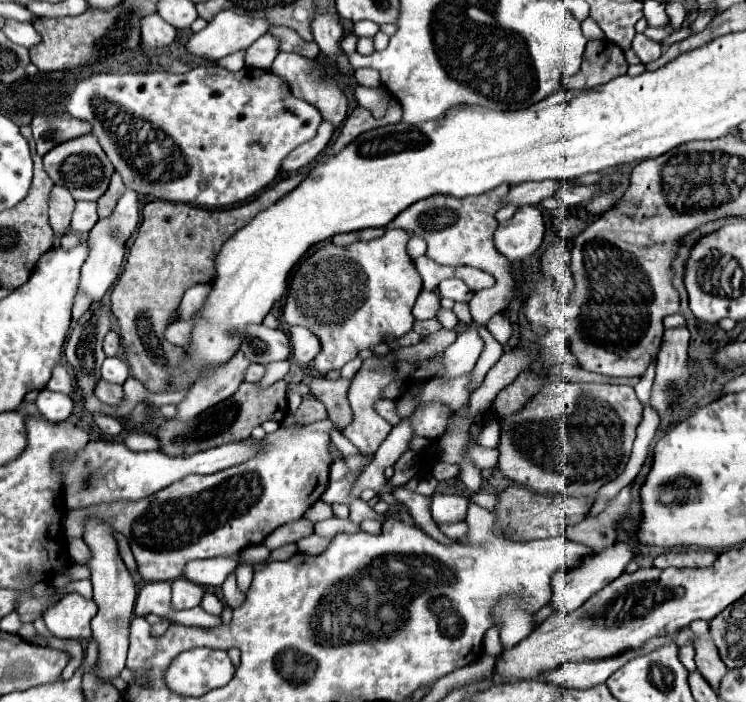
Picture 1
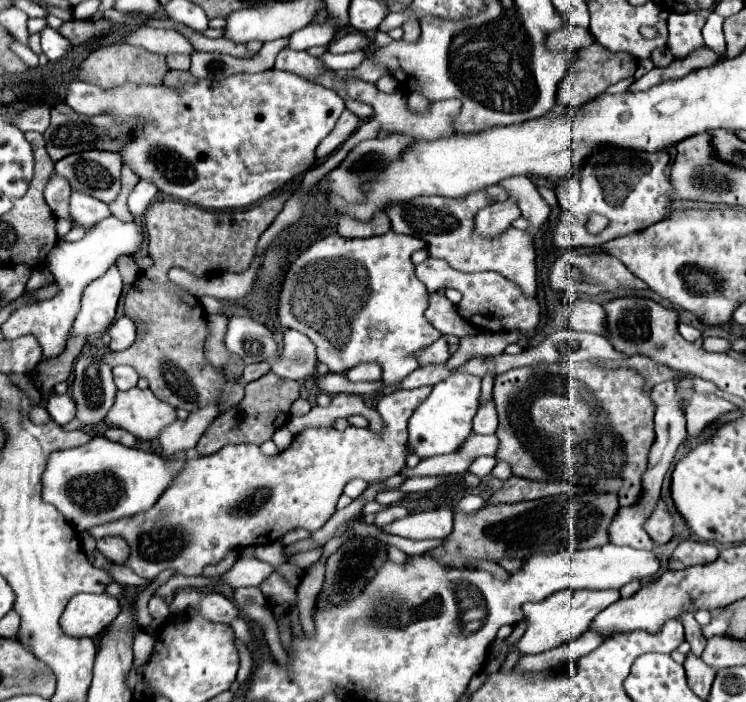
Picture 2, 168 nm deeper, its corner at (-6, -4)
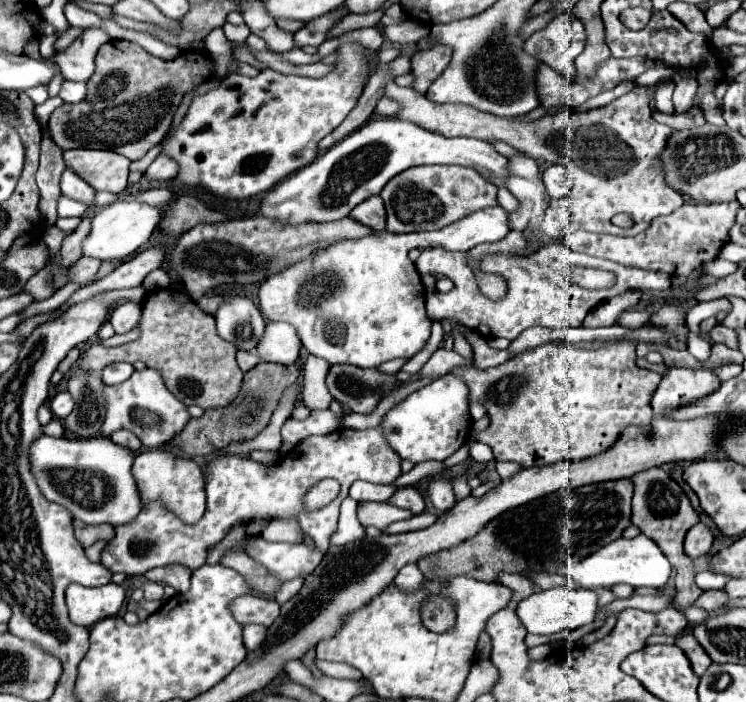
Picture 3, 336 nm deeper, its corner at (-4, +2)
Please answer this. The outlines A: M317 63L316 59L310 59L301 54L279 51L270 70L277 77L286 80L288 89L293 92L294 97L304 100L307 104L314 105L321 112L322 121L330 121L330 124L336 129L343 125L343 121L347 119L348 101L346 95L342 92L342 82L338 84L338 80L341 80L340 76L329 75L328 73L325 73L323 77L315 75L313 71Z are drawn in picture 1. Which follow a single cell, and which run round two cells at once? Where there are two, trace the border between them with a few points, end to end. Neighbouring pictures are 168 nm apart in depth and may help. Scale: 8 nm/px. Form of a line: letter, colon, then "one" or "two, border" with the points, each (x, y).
A: one

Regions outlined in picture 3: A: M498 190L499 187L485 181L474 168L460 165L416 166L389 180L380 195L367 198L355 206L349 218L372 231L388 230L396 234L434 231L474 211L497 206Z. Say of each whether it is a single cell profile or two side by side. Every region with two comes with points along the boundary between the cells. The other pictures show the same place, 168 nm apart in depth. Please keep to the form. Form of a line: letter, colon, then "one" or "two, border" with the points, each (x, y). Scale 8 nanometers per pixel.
A: two, border (380, 195), (386, 214), (385, 229)

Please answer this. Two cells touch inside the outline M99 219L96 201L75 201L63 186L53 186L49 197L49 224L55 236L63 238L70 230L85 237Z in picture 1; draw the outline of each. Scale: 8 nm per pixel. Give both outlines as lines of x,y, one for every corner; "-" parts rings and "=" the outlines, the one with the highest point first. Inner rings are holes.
53,186
49,197
49,224
55,236
63,238
70,231
75,200
63,186
=
75,201
70,230
85,237
99,219
96,201

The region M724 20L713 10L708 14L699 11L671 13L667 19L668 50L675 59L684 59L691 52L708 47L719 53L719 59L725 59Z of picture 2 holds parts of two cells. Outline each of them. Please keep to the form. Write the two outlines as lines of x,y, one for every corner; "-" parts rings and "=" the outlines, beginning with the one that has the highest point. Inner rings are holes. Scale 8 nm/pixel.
710,10
706,14
707,22
703,28
703,39
705,47
711,48
712,51
719,53
719,59
726,57
726,42
723,31
724,17
=
704,12
671,13
667,19
667,47
675,59
684,59
691,52
705,47
703,28
707,22

